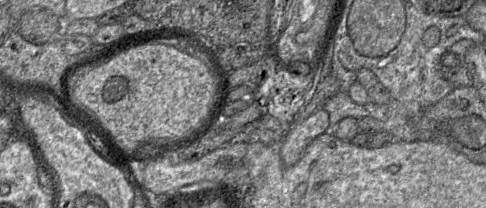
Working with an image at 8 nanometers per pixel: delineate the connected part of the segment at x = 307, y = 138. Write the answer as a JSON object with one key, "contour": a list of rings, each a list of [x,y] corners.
{"contour":[[[317,109],[301,123],[294,123],[287,133],[282,133],[283,142],[278,143],[278,152],[285,167],[295,165],[303,156],[308,145],[328,129],[329,114]]]}

